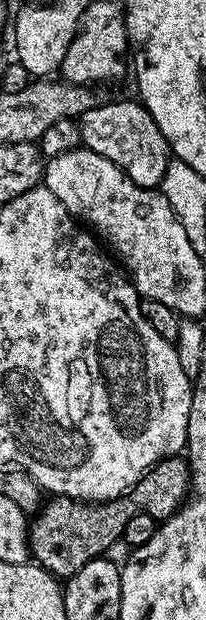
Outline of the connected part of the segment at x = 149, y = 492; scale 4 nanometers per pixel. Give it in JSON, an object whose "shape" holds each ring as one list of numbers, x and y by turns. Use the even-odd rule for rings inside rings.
{"shape":[[176,455,158,462,130,492,117,500,86,502,69,496,53,496,42,503,28,525,30,557,53,576,73,576,87,562,104,557,108,553,105,551,124,537,127,522,135,514,147,514,164,522,181,511,190,491,189,461]]}

